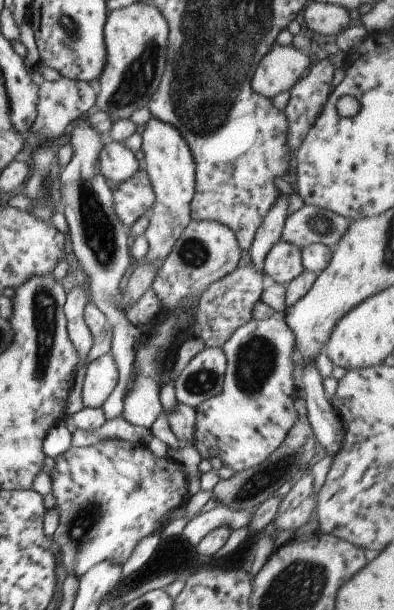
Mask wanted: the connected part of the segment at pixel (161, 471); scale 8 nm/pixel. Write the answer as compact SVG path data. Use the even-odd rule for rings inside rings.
M126 440L70 446L54 460L51 481L59 525L52 541L60 550L64 571L76 579L100 563L124 565L142 537L164 529L164 519L189 498L188 479L176 460L168 456L158 459L146 446Z

